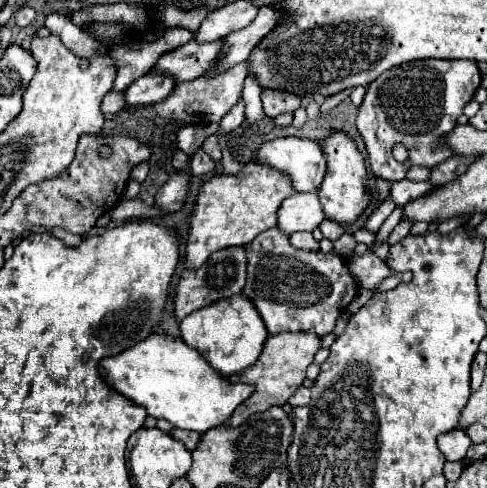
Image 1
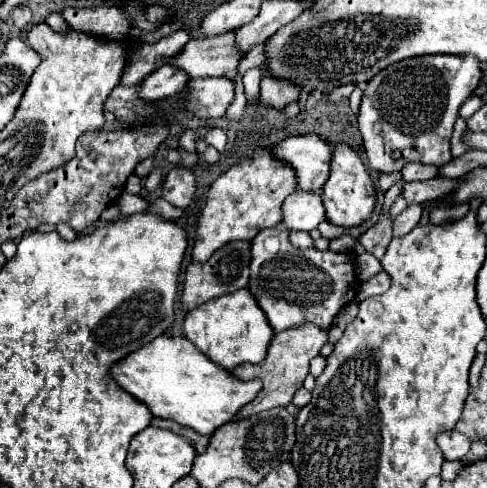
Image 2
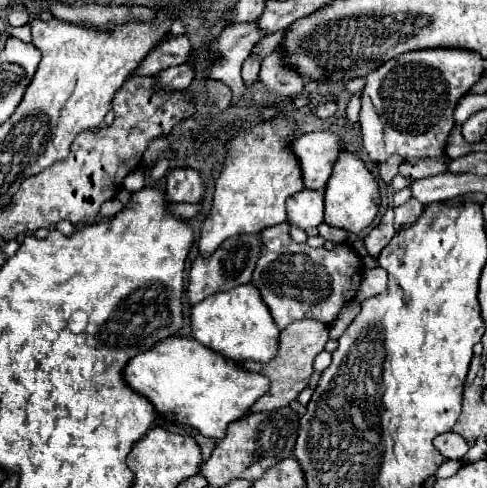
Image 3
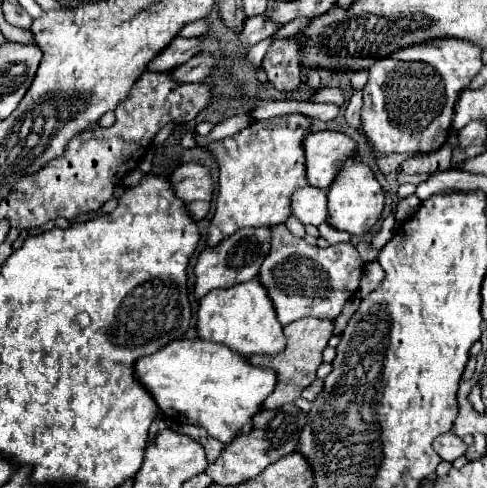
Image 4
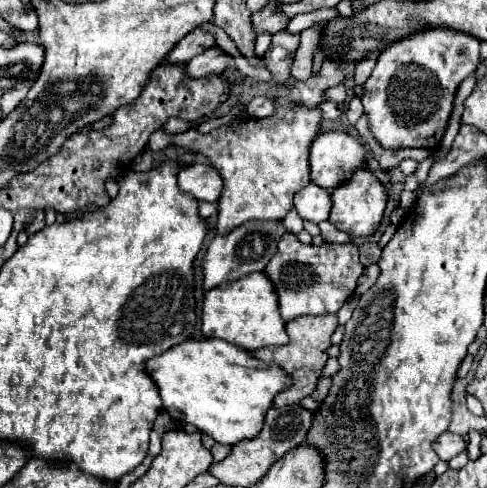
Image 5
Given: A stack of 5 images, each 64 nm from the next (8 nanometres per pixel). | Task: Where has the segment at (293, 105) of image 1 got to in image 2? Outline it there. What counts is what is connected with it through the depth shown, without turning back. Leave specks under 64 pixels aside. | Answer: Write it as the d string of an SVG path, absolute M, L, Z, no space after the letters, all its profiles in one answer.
M262 80L260 100L266 108L284 110L288 104L298 100L296 88L288 88L288 84L276 84L276 80Z

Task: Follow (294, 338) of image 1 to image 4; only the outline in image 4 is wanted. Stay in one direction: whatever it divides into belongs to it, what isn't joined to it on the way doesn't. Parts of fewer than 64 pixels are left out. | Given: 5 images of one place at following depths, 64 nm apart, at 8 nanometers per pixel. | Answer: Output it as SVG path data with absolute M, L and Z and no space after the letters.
M300 318L288 326L284 326L284 338L286 338L286 350L276 356L252 356L248 358L250 364L260 368L272 368L276 372L276 388L274 392L264 400L266 410L280 408L288 402L294 402L302 388L312 384L316 378L316 368L322 364L322 350L326 348L330 336L332 336L334 322L330 320L316 320L316 318Z

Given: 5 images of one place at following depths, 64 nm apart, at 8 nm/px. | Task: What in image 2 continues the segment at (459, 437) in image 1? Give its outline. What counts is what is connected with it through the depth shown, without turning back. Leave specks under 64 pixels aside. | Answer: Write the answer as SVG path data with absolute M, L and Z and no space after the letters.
M450 430L450 432L444 432L436 438L442 454L446 460L462 460L466 456L466 452L470 450L470 438L456 432L456 430Z

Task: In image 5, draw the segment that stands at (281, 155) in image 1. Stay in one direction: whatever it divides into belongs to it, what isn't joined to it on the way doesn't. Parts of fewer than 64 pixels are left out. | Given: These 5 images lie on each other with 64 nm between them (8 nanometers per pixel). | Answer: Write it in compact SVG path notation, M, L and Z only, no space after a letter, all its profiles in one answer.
M320 132L310 146L310 178L312 178L312 184L318 184L320 188L326 188L326 190L338 186L340 182L348 180L356 168L364 166L364 156L366 156L364 146L356 138L352 138L350 134Z

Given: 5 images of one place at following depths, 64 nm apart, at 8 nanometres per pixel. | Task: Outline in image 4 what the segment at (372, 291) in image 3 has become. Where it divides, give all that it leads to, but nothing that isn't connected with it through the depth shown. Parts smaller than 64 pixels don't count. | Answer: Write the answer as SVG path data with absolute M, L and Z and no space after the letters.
M374 260L374 262L368 262L366 266L364 266L364 276L362 276L362 280L360 280L360 288L358 288L358 292L356 292L356 298L366 298L370 292L374 292L380 284L382 284L382 280L384 280L384 270L382 270L382 266Z

